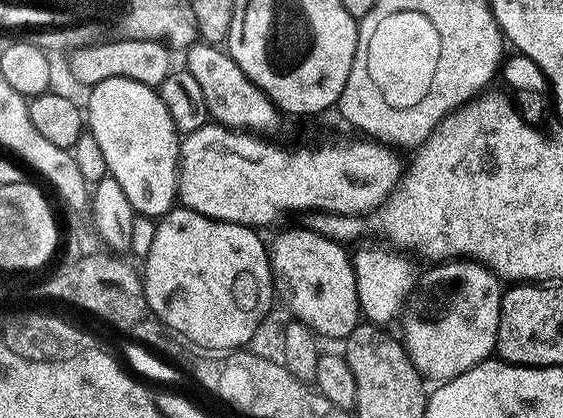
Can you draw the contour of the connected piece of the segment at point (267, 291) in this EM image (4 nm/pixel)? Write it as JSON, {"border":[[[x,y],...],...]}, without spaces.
{"border":[[[183,206],[173,208],[157,223],[154,246],[142,264],[144,293],[152,313],[197,349],[212,354],[231,354],[247,349],[264,321],[273,315],[272,299],[278,296],[269,245],[256,240],[251,248],[248,245],[251,236],[254,236],[253,229],[244,228],[241,224],[211,220]]]}

